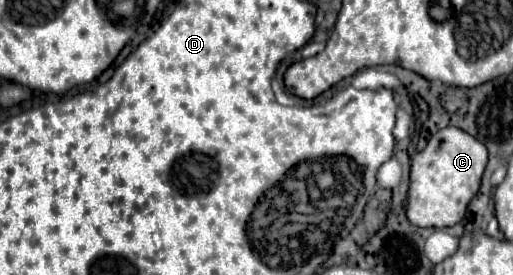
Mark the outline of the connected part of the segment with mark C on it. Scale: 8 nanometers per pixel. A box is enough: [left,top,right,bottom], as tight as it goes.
[407,127,487,227]

